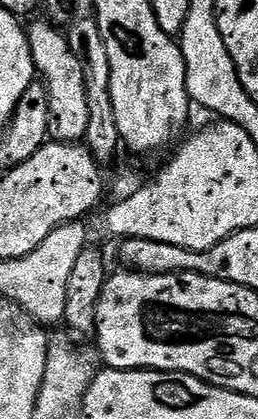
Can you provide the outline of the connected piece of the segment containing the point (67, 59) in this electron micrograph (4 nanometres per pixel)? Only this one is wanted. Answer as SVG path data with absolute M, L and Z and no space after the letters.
M39 20L26 27L27 40L35 69L43 85L47 87L48 139L53 142L83 142L89 128L89 96L85 96L85 74L81 72L81 60L73 56L66 33L58 34L50 21Z

